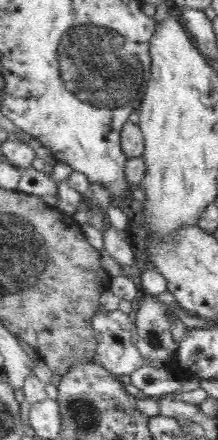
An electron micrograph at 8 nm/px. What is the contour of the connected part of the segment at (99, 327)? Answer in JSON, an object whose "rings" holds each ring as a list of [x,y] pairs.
{"rings":[[[100,309],[91,320],[97,339],[96,358],[103,368],[117,378],[128,377],[145,365],[135,343],[135,323],[132,316],[121,310]]]}

